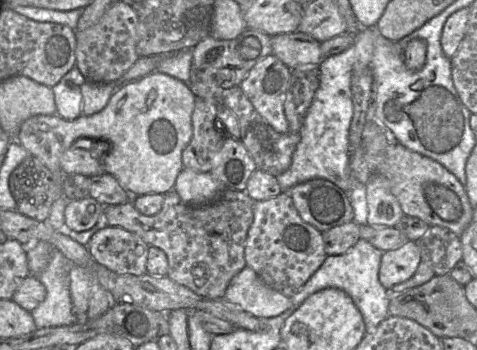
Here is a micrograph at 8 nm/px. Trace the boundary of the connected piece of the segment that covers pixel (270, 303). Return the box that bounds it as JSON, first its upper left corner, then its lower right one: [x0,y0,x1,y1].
[223,266,292,318]

